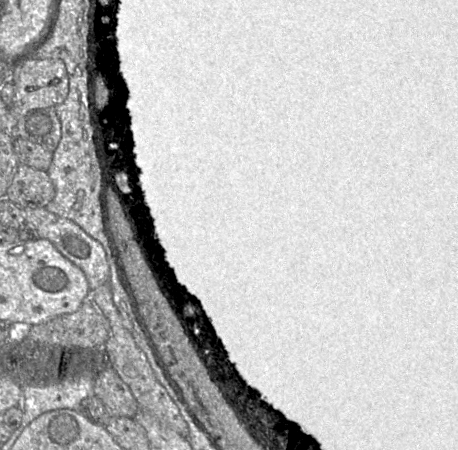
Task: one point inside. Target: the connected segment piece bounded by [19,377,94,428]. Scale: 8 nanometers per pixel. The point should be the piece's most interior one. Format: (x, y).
(36, 401)

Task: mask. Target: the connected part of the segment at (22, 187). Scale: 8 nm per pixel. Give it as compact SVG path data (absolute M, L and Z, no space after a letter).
M19 165L6 196L21 209L45 208L54 198L55 188L48 173Z

